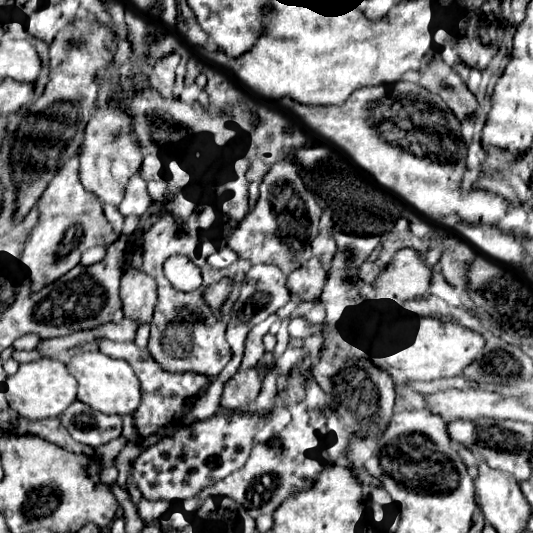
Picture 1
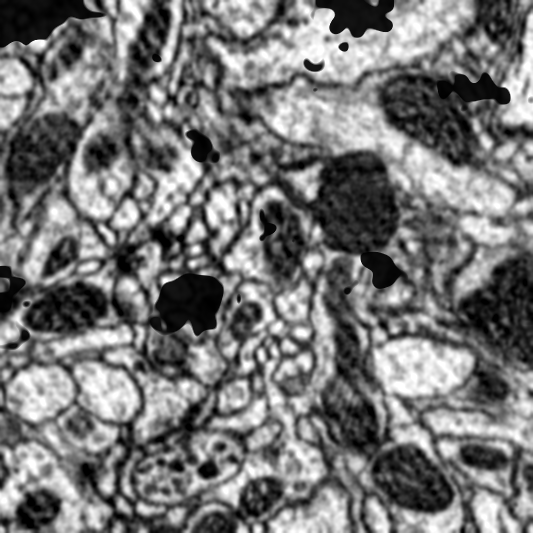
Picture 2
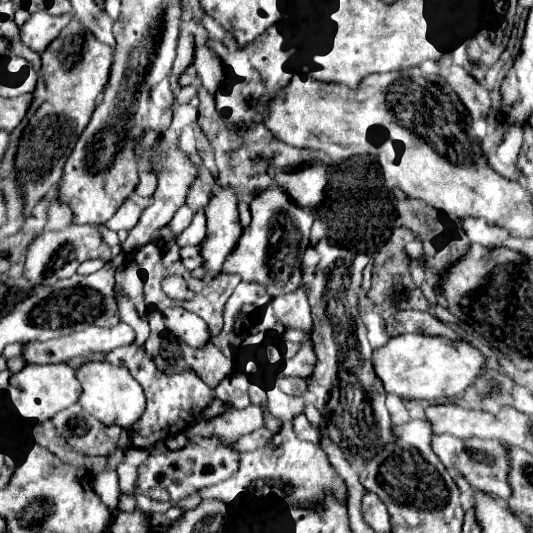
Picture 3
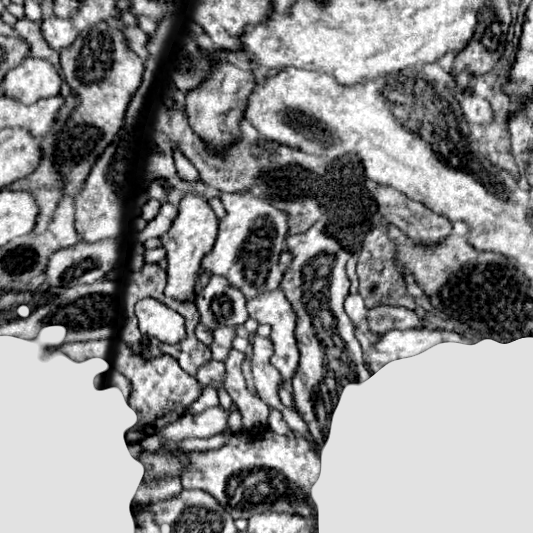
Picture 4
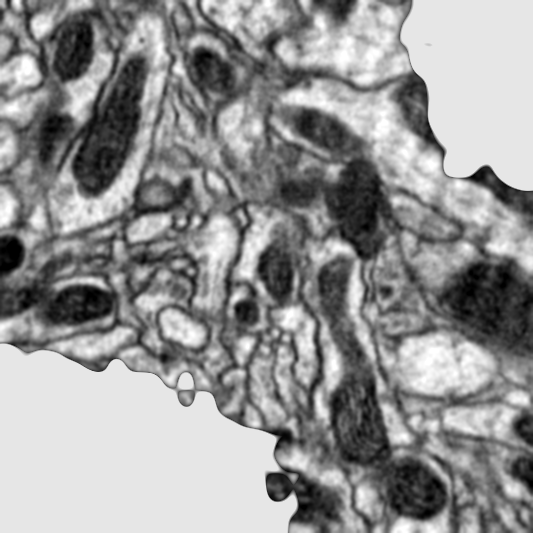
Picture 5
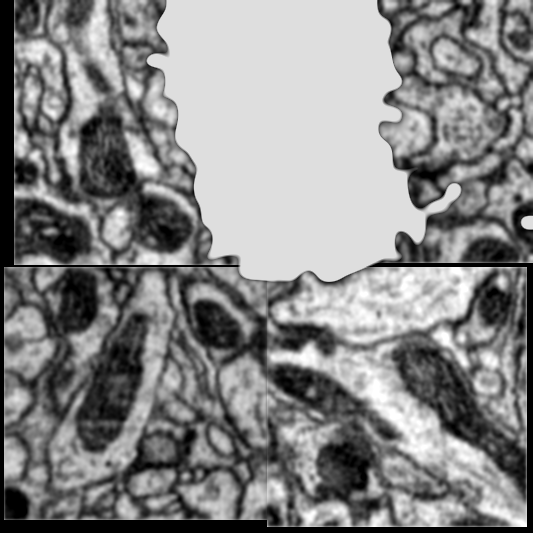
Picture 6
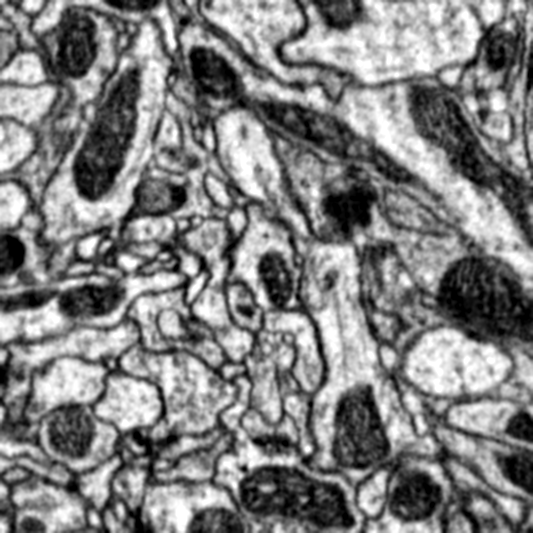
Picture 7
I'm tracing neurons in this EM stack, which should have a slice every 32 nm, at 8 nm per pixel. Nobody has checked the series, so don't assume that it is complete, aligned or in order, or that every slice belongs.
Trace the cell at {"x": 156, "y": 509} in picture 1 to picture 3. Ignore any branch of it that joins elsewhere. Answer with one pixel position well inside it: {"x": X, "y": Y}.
{"x": 148, "y": 507}

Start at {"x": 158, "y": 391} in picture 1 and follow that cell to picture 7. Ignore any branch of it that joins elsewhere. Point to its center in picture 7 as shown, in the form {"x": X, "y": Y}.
{"x": 192, "y": 396}

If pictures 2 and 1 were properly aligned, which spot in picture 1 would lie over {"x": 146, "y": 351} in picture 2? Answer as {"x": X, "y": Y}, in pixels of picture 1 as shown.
{"x": 150, "y": 344}

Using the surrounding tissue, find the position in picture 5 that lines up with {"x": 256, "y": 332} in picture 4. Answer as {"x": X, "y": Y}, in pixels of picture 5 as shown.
{"x": 279, "y": 339}

